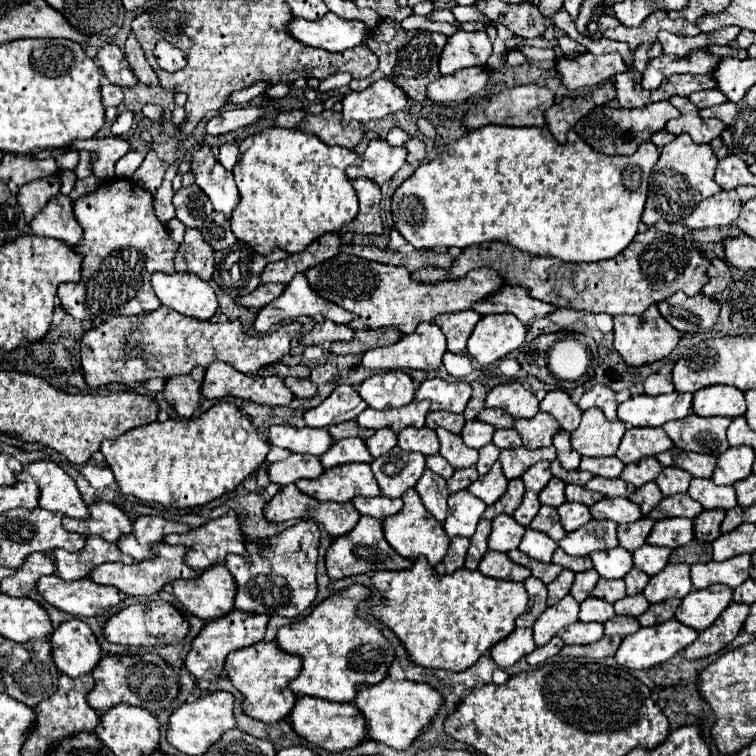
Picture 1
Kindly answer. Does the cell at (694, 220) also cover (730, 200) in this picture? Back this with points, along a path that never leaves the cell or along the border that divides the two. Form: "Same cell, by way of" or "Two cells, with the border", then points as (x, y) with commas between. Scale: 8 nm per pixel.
Same cell, by way of (712, 211)

